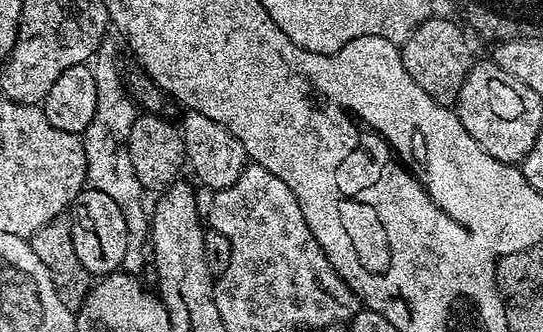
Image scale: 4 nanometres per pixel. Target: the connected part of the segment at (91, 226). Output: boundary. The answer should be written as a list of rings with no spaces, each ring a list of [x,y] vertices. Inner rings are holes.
[[[86,189],[74,197],[67,214],[71,225],[71,242],[75,245],[75,253],[79,256],[83,269],[87,269],[93,277],[120,272],[129,244],[129,230],[123,209],[119,209],[119,205],[115,205],[115,201],[107,197],[107,193]]]

